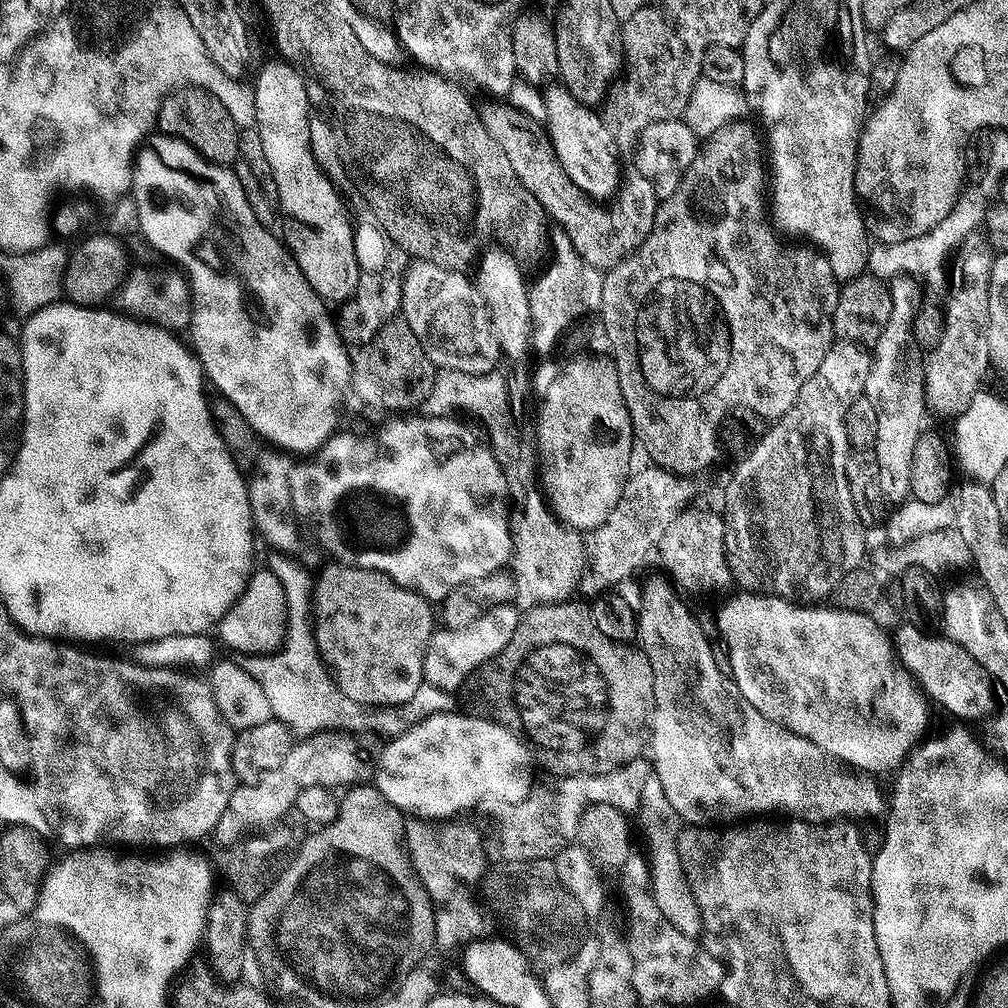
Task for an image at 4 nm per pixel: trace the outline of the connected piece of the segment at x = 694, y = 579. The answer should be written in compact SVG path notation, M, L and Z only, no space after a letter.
M696 507L685 508L678 518L674 518L674 522L670 522L666 534L660 539L658 557L664 563L663 571L681 593L708 596L733 583L734 577L728 568L728 555L724 552L725 517L719 511L707 512Z

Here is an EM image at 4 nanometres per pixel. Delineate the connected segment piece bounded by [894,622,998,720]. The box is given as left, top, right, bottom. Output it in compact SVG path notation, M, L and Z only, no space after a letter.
M910 623L901 625L894 632L896 651L908 673L916 679L933 705L941 704L950 715L960 720L984 720L989 715L988 720L997 711L998 692L994 681L967 650L947 638L931 639L923 629Z

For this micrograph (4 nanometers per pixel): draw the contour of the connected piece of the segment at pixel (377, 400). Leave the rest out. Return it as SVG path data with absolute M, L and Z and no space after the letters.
M402 318L389 319L376 331L376 336L363 350L352 356L351 395L356 395L364 404L372 408L385 408L388 414L408 414L419 409L426 402L430 390L434 386L437 369L428 361L428 355L422 350L418 338L410 330L410 326Z

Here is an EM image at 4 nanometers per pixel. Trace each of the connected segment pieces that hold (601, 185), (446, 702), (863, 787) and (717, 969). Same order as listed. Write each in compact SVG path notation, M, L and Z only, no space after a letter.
M553 82L546 90L544 88L542 97L542 120L546 125L546 135L552 144L556 161L560 163L562 170L566 170L570 182L574 182L578 190L590 197L611 197L620 186L622 175L620 176L620 168L616 165L616 148L612 145L613 133L604 123L601 113L578 102L578 98L574 98L574 94L567 92L559 82Z
M272 554L266 562L267 567L277 576L278 582L282 584L285 591L285 600L288 603L288 624L284 642L279 651L274 652L267 658L260 658L255 661L254 675L258 686L262 686L266 698L270 701L270 710L274 719L282 722L292 731L293 737L305 738L318 735L320 732L343 732L357 734L356 732L385 732L388 738L400 735L406 728L413 724L422 722L427 716L433 716L436 712L447 712L453 707L453 697L447 692L438 690L429 684L421 684L418 694L410 698L410 702L401 704L394 708L369 708L365 705L354 702L342 694L342 690L336 685L335 679L320 652L316 648L316 634L314 631L314 617L312 614L312 598L314 595L313 577L308 577L307 572L286 554Z
M663 575L660 576L650 577L640 592L640 604L638 600L640 630L638 636L641 641L644 639L645 645L643 644L643 647L648 651L648 657L654 670L654 706L650 721L650 752L652 748L650 763L654 779L662 782L662 790L666 794L670 806L674 806L681 821L688 826L724 826L729 822L743 821L745 818L764 818L769 814L779 814L784 818L805 820L808 824L827 824L829 820L861 822L860 820L866 819L867 816L883 817L886 812L886 800L885 797L883 800L879 790L874 785L850 778L842 772L835 772L831 768L833 765L830 763L829 757L825 756L818 746L814 746L814 742L786 730L780 724L775 724L773 720L767 720L762 713L754 710L754 706L750 706L750 702L740 699L740 693L736 691L731 679L726 675L722 664L722 669L720 669L720 664L716 661L716 652L712 649L712 644L708 641L703 626L696 621L695 614L680 601L682 599L681 593Z
M633 854L620 869L620 888L628 910L628 949L634 958L632 985L637 999L646 1002L692 1004L719 991L724 980L724 964L678 930L658 908L651 893L651 872L647 859Z

